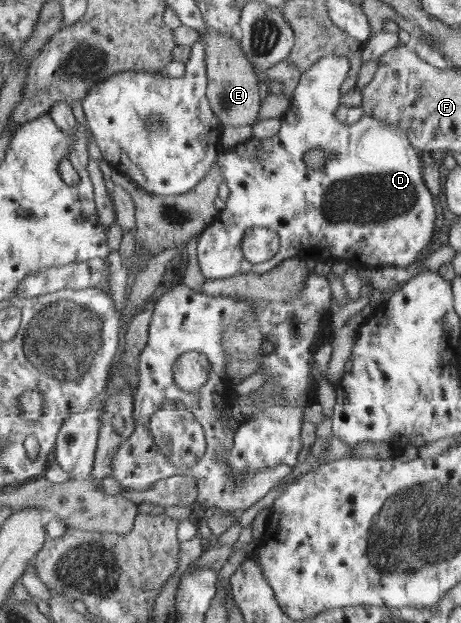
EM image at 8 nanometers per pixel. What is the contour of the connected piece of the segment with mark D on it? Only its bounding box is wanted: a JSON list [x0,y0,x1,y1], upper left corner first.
[196,56,439,280]

